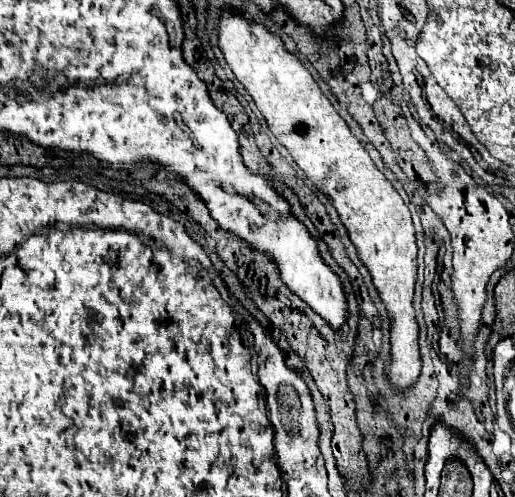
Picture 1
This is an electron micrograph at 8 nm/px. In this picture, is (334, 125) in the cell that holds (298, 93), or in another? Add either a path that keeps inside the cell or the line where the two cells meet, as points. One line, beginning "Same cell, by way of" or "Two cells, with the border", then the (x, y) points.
Same cell, by way of (312, 104)

